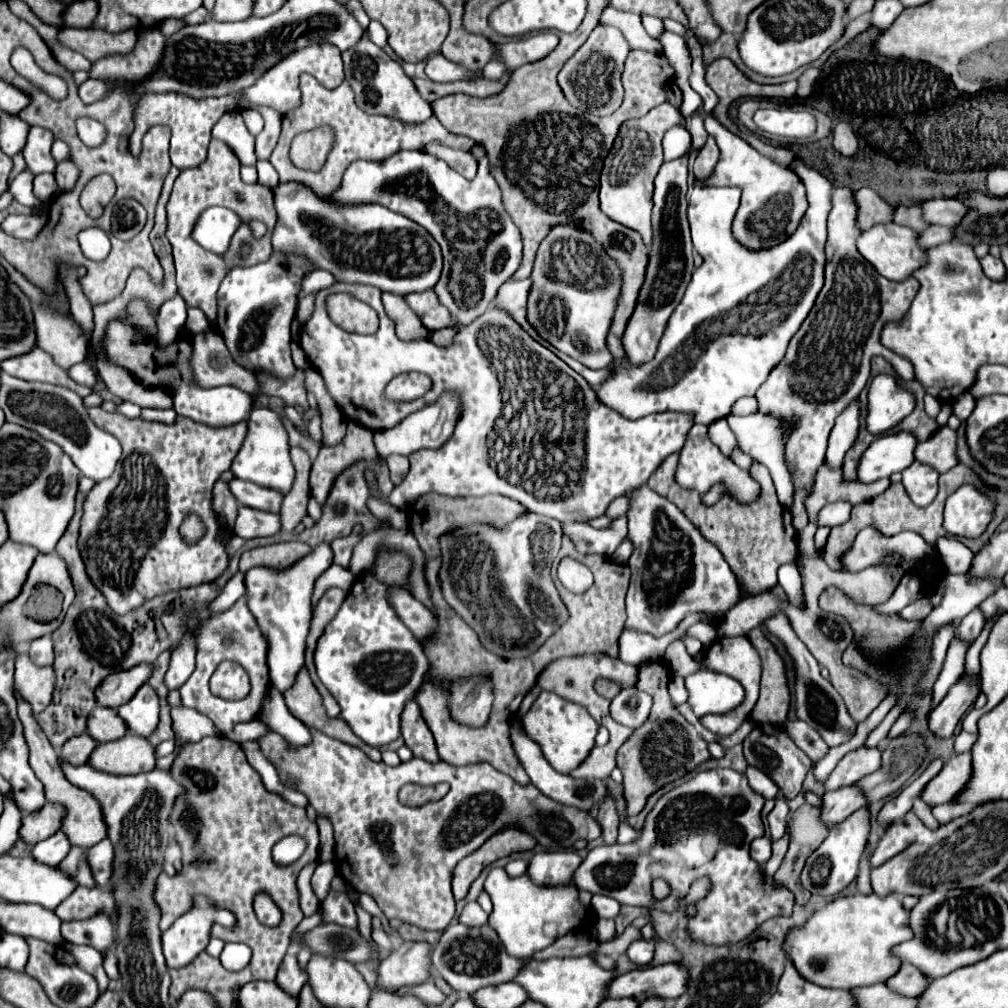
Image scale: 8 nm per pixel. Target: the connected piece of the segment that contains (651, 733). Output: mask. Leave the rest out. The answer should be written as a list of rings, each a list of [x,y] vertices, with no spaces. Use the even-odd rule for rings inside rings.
[[[663,660],[645,662],[639,666],[637,688],[653,696],[653,710],[649,720],[633,732],[633,736],[617,750],[617,768],[623,772],[623,798],[627,802],[627,816],[635,816],[647,802],[647,796],[659,790],[661,786],[685,776],[695,770],[697,764],[709,758],[707,742],[697,734],[697,730],[675,710],[675,704],[669,698],[667,682],[669,668]],[[645,758],[651,758],[651,768],[645,766]]]

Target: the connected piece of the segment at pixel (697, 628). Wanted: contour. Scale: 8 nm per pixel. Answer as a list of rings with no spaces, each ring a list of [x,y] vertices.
[[[695,624],[695,626],[691,626],[691,628],[685,630],[685,634],[681,636],[681,640],[683,640],[685,636],[695,636],[695,638],[699,638],[699,640],[707,640],[707,642],[711,642],[711,640],[715,640],[717,634],[715,634],[715,628],[711,628],[711,626]]]

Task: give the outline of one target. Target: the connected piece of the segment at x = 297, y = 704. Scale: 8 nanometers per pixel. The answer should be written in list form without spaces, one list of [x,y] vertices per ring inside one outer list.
[[[301,670],[301,674],[297,674],[293,688],[289,688],[289,692],[283,692],[283,696],[285,696],[285,704],[287,704],[289,712],[295,718],[299,718],[305,726],[317,728],[335,740],[341,740],[341,742],[347,742],[349,746],[361,748],[375,762],[382,760],[380,750],[373,746],[367,746],[363,740],[359,740],[359,736],[349,728],[349,724],[345,724],[341,718],[329,718],[325,714],[321,696],[315,690],[307,670]]]

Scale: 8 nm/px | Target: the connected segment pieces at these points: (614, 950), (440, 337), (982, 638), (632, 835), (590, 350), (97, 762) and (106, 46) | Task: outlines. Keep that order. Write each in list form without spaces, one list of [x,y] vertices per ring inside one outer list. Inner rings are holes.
[[[629,926],[619,938],[609,940],[609,942],[603,942],[601,948],[599,948],[599,954],[619,958],[619,956],[627,950],[627,946],[629,946],[633,940],[637,940],[637,938],[641,938],[641,932],[639,932],[637,928],[633,928],[633,926]]]
[[[443,328],[443,330],[437,330],[437,332],[433,332],[429,338],[431,338],[431,342],[435,342],[435,344],[439,344],[439,346],[447,346],[447,344],[451,344],[451,338],[455,336],[455,332],[451,332],[449,328]]]
[[[983,628],[983,632],[979,634],[979,638],[977,638],[977,640],[971,644],[971,648],[967,650],[963,676],[977,676],[977,674],[979,674],[979,652],[981,652],[981,648],[983,648],[985,642],[987,642],[989,632],[991,632],[991,628]]]
[[[621,818],[621,822],[619,822],[619,842],[623,844],[623,842],[631,842],[631,840],[635,840],[639,834],[637,834],[637,830],[633,830],[631,828],[631,824],[627,822],[627,818]]]
[[[549,234],[547,240],[543,240],[537,250],[533,272],[531,272],[533,284],[531,284],[529,298],[527,298],[527,320],[541,338],[545,338],[551,346],[561,350],[563,354],[575,358],[587,368],[595,368],[595,370],[605,368],[613,360],[613,356],[607,354],[605,336],[613,318],[613,308],[615,308],[617,292],[621,286],[619,270],[613,260],[609,264],[601,264],[601,276],[609,276],[609,284],[601,288],[599,286],[593,288],[593,272],[589,278],[585,278],[585,282],[575,280],[575,284],[551,280],[553,278],[551,276],[551,244],[553,242],[555,240]],[[613,280],[617,280],[615,286],[613,286]],[[557,322],[565,322],[563,334],[557,334]]]
[[[127,732],[123,738],[99,744],[87,764],[109,774],[141,774],[155,768],[155,748],[141,736]]]
[[[61,28],[57,34],[63,46],[81,52],[91,62],[111,54],[125,54],[125,50],[131,52],[135,38],[135,30],[108,33],[103,28]]]

